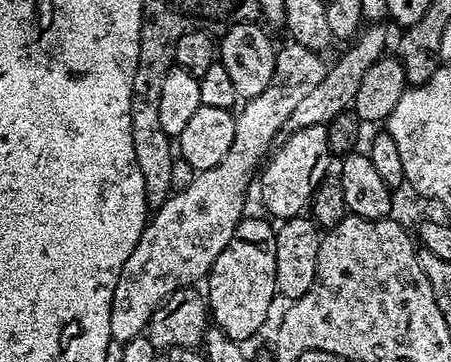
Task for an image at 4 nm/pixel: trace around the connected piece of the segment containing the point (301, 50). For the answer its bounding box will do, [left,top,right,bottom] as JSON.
[111,41,327,345]

